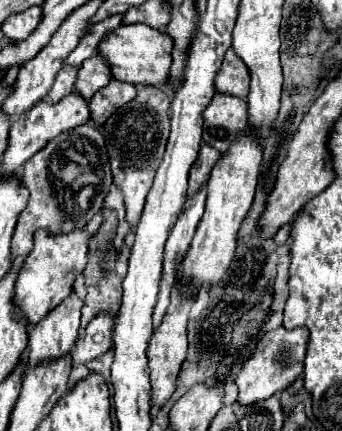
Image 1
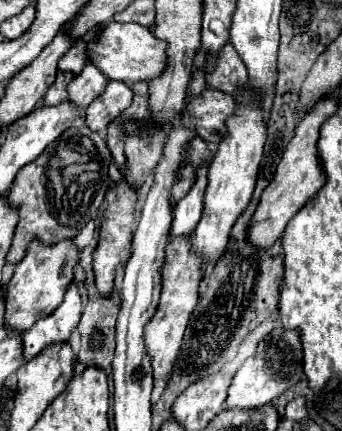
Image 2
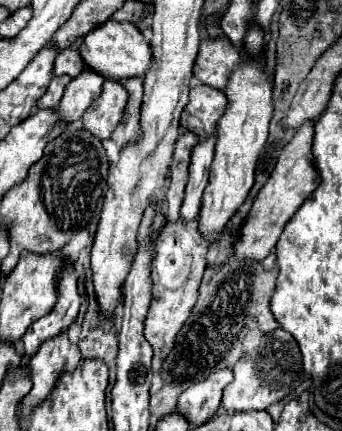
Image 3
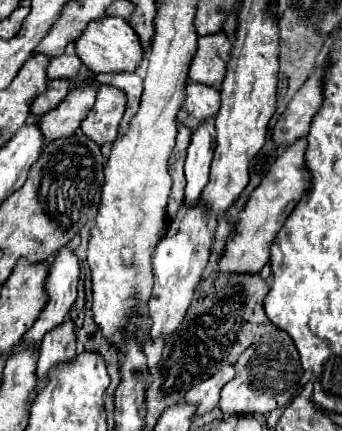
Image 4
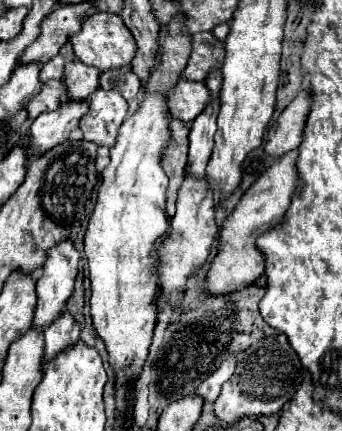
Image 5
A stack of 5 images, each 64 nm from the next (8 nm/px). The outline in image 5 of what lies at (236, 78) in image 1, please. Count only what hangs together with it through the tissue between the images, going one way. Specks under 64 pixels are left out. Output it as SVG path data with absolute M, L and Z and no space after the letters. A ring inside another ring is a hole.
M202 32L192 36L192 54L188 60L188 66L184 68L182 76L194 82L204 82L204 76L212 72L212 68L222 68L224 62L224 42L214 40L210 32Z

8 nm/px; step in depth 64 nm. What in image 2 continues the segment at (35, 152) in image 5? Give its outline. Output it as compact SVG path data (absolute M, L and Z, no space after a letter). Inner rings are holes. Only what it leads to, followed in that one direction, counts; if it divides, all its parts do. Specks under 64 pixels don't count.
M86 62L80 76L68 84L68 100L72 100L78 108L86 108L100 92L104 92L106 84L108 78L92 62Z

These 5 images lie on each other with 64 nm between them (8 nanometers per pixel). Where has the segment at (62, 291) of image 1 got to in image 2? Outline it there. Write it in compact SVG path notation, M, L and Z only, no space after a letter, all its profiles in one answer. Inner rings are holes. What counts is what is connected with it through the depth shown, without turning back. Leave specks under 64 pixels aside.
M72 238L56 244L40 244L32 240L24 260L18 264L14 278L6 284L6 324L14 330L28 330L34 322L48 316L62 304L68 286L74 280L74 266L80 260L80 248Z

